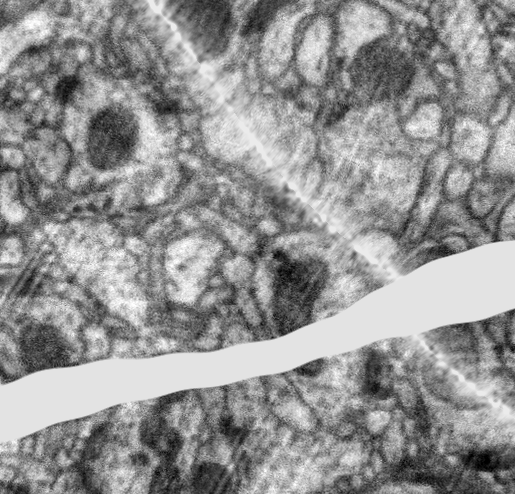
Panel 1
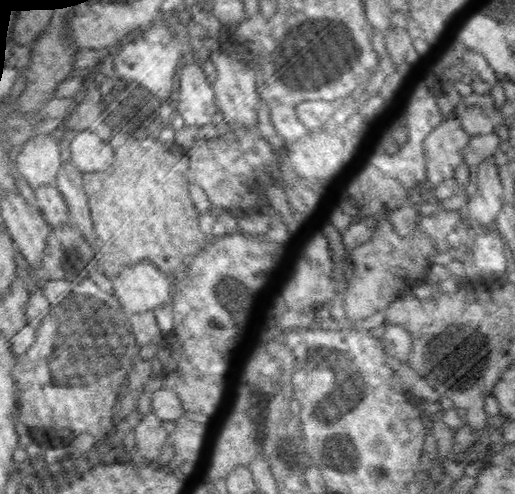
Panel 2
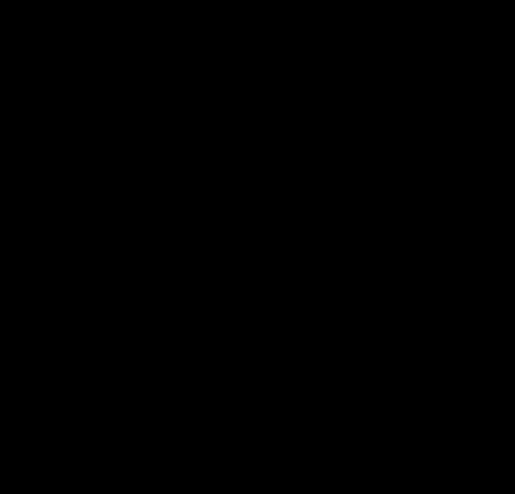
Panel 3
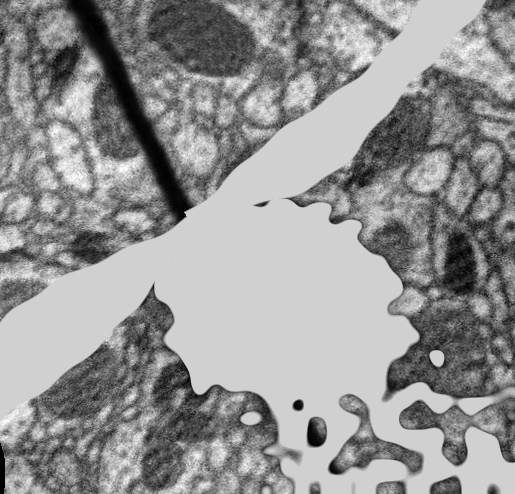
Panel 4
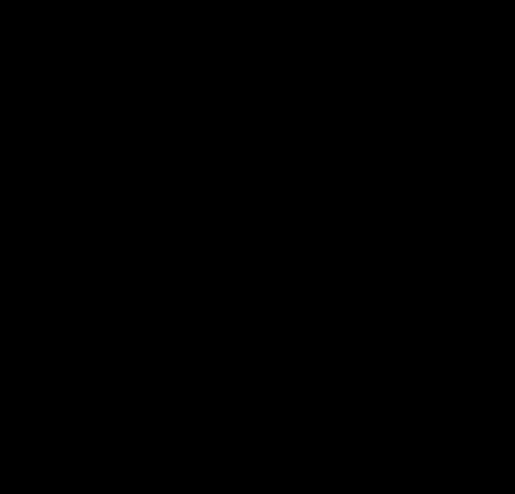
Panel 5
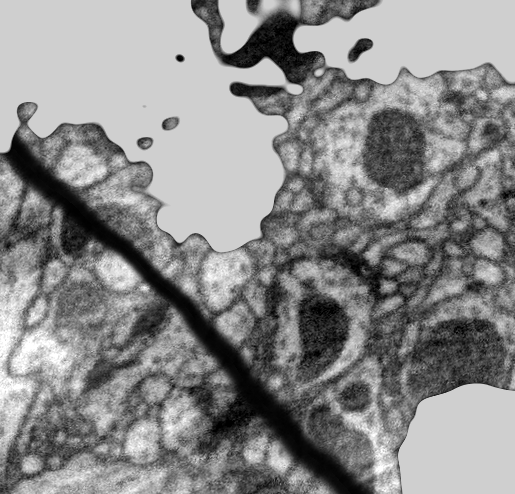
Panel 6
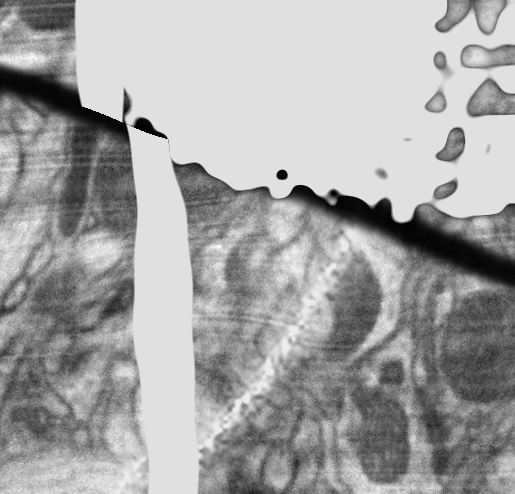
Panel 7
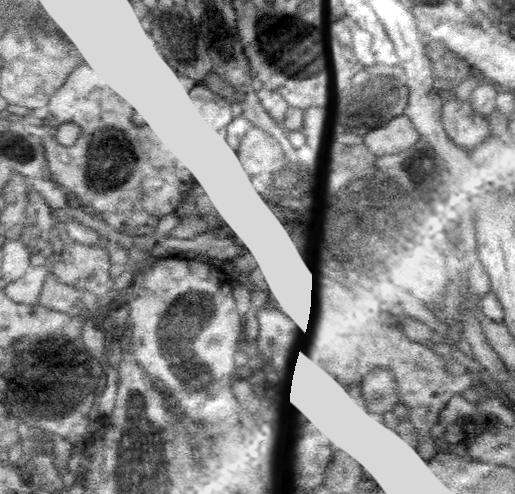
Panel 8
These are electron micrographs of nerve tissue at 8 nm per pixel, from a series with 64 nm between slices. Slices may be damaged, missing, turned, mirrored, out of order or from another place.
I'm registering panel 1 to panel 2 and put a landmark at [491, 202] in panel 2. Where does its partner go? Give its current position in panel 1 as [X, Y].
[9, 208]

